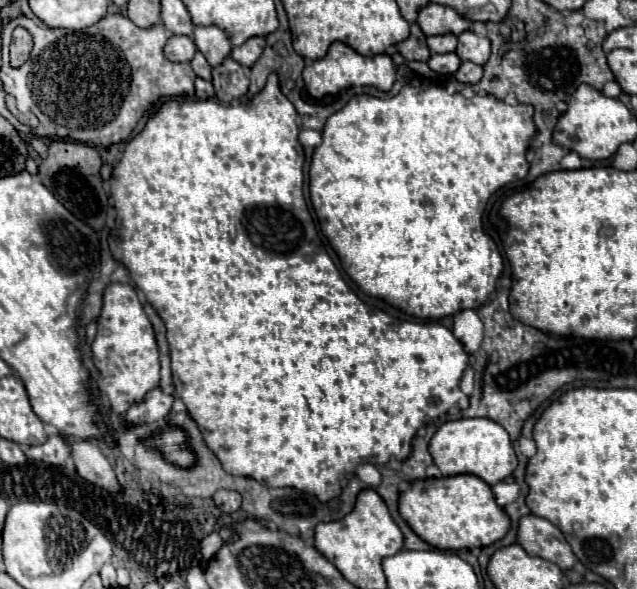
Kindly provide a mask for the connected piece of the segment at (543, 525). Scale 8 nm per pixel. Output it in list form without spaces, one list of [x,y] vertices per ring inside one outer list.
[[[526,515],[520,519],[518,543],[526,549],[526,553],[554,561],[562,571],[574,569],[578,563],[568,541],[562,537],[562,531],[538,515]]]

